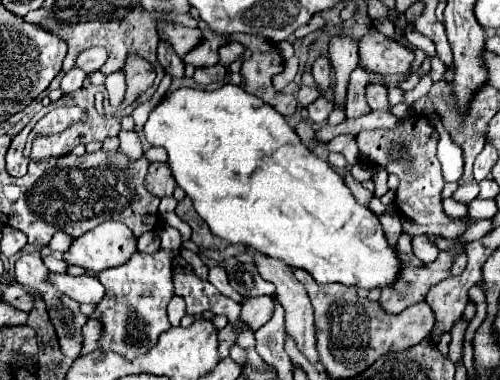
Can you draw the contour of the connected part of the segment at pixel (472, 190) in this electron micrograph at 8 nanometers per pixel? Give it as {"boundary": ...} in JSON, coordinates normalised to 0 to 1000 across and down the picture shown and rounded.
{"boundary":[[[956,484],[920,489],[920,495],[908,505],[908,521],[920,526],[920,532],[928,532],[928,537],[940,537],[952,516],[956,516]]]}

